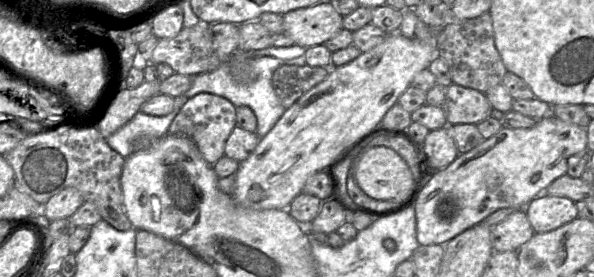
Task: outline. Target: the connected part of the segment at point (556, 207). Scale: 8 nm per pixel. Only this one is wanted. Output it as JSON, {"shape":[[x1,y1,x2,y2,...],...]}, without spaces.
{"shape":[[545,192,533,198,523,209,534,233,557,229,578,217,573,200]]}

